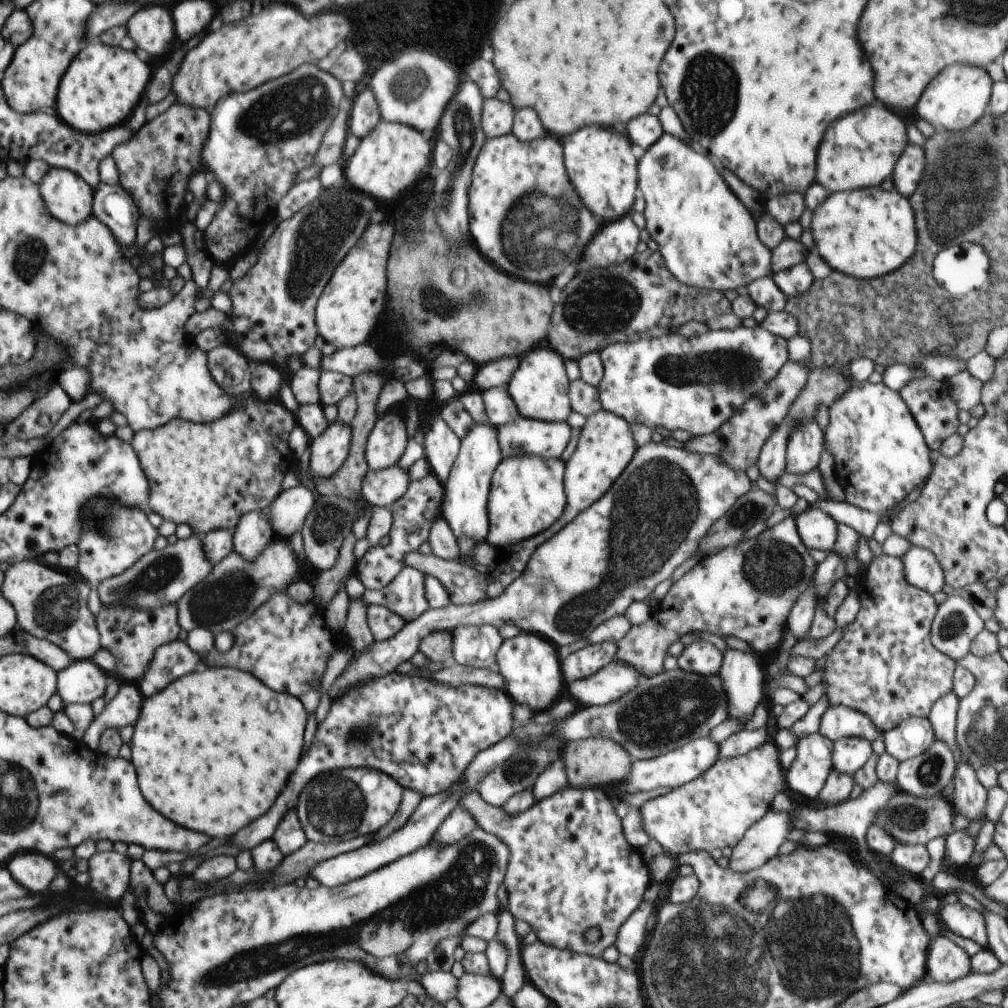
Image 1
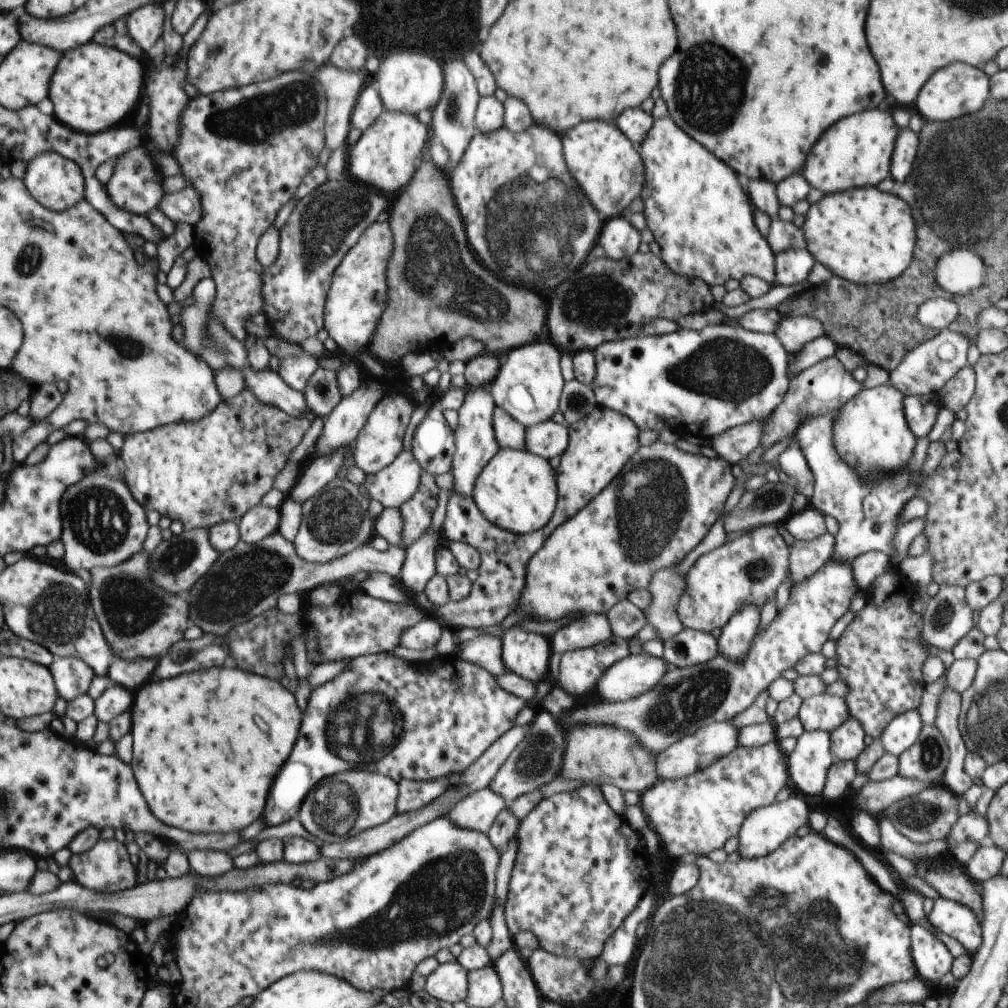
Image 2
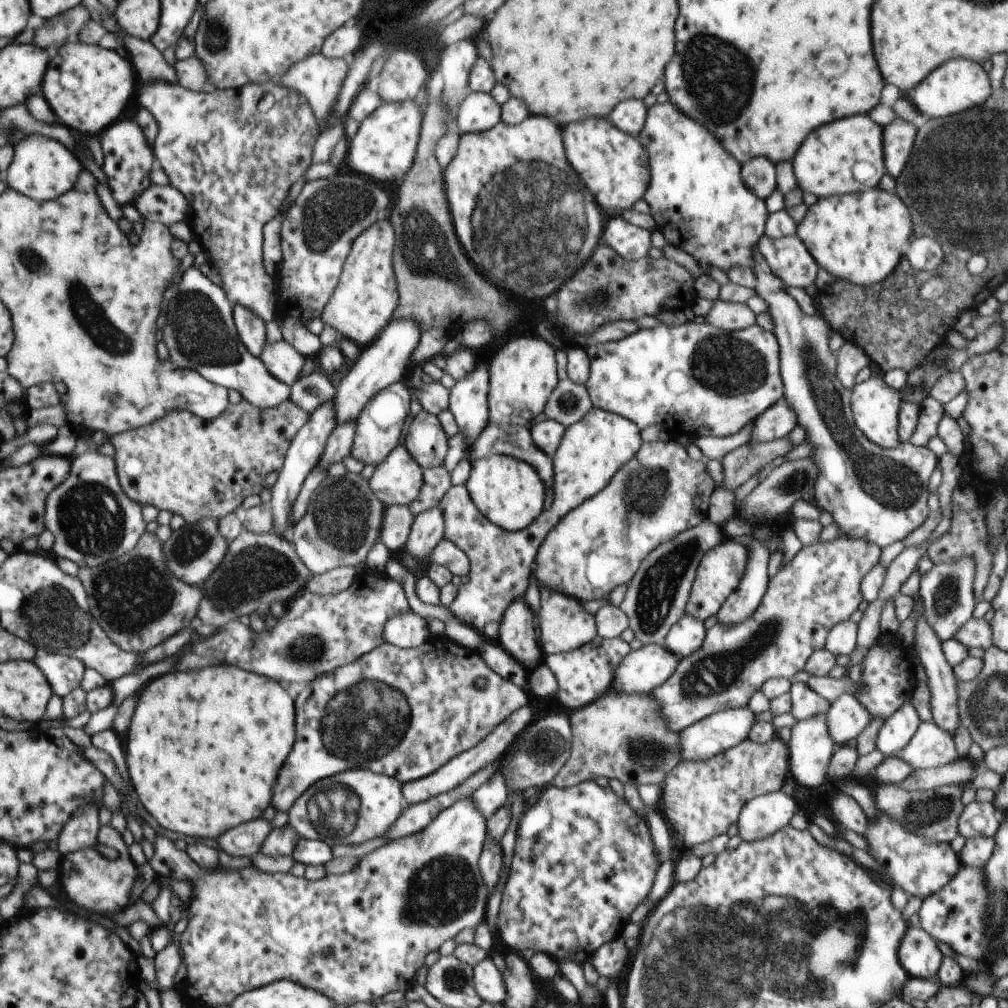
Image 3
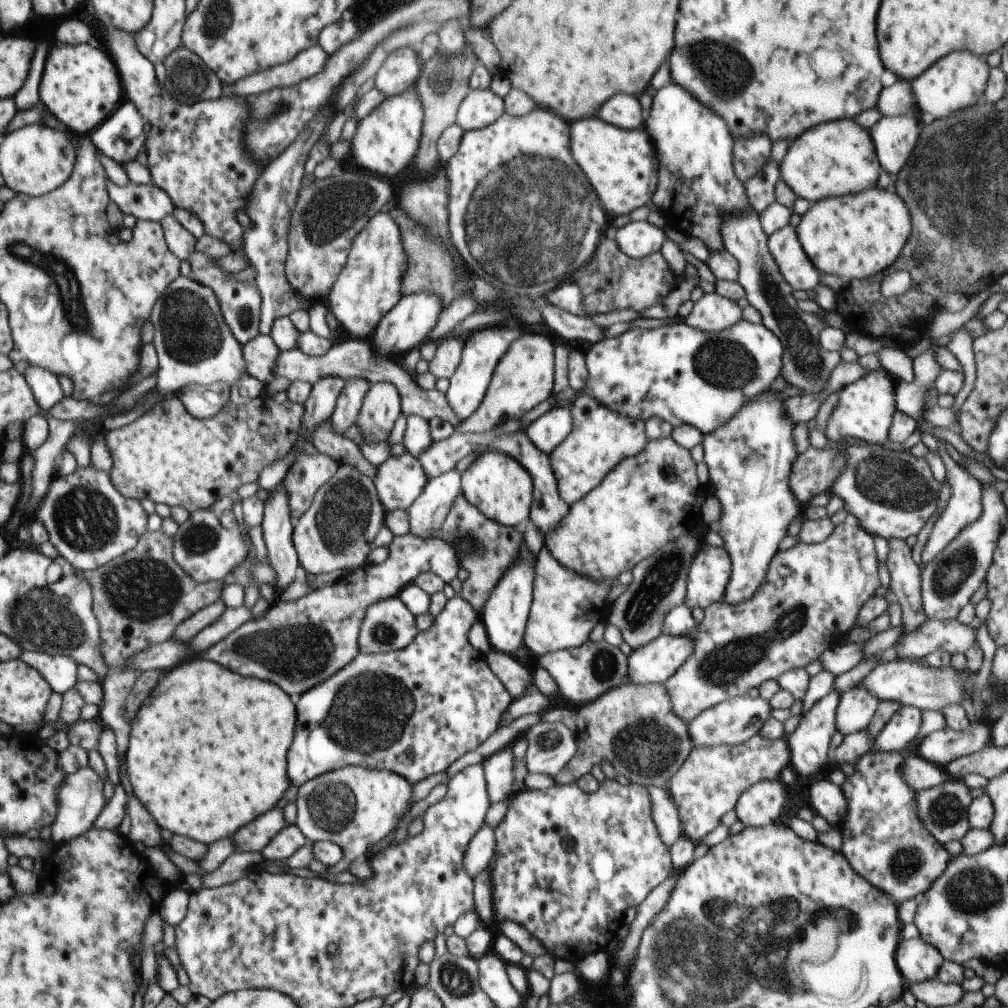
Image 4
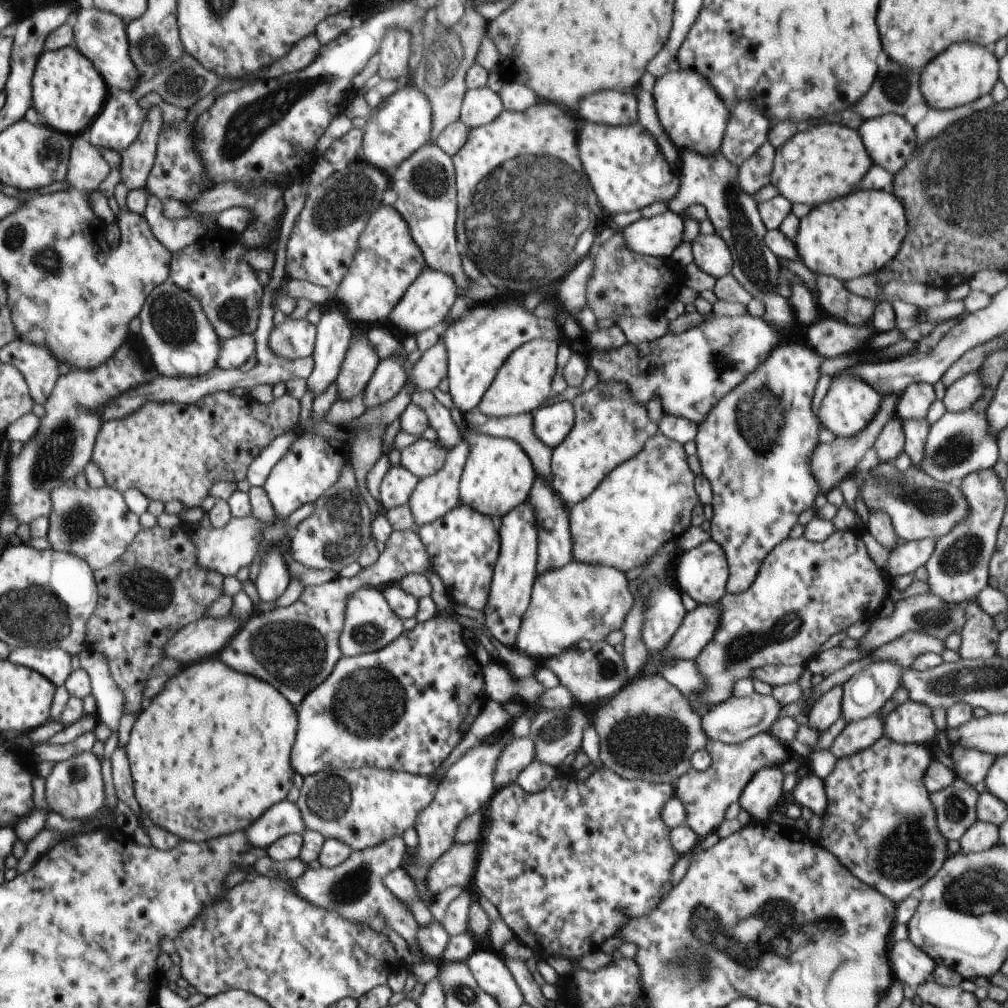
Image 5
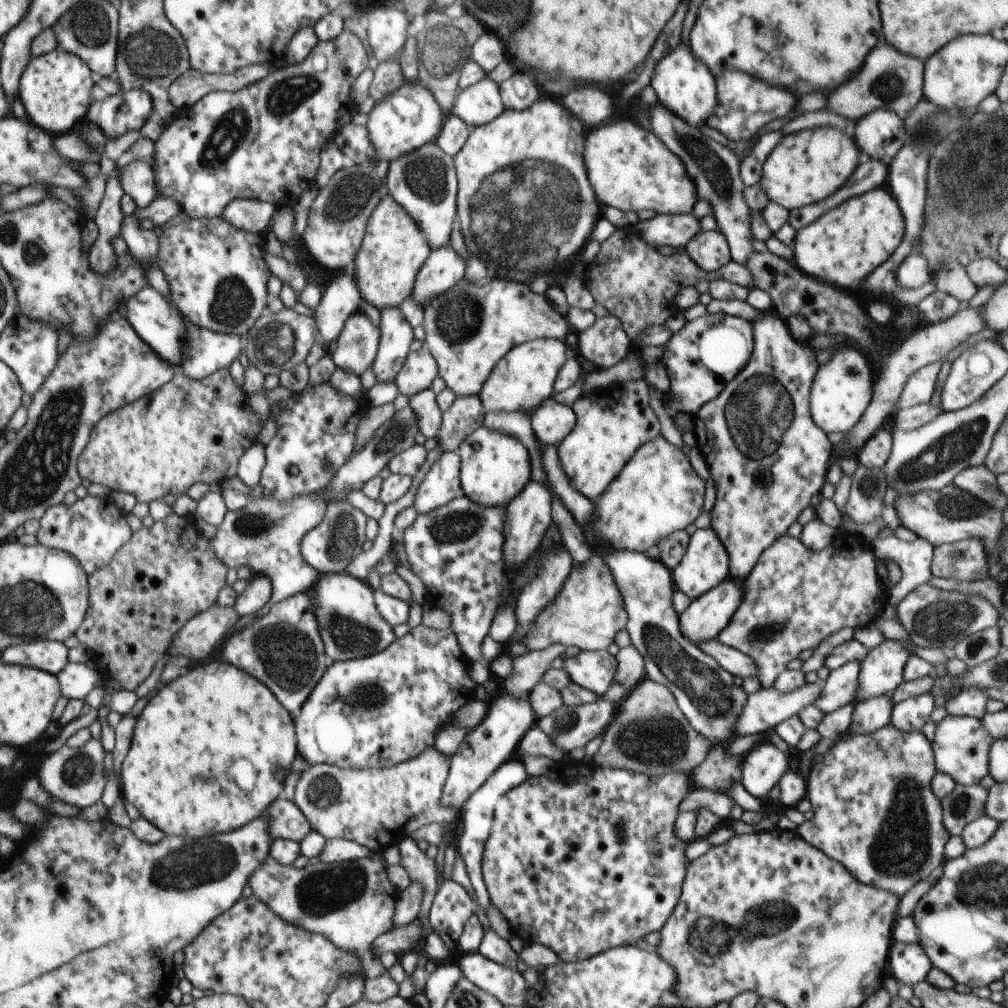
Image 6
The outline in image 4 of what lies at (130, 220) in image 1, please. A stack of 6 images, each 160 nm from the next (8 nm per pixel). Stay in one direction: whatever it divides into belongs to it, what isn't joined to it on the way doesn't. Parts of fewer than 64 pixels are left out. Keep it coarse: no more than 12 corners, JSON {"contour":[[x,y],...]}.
{"contour":[[124,99],[88,136],[124,166],[139,160],[145,123]]}

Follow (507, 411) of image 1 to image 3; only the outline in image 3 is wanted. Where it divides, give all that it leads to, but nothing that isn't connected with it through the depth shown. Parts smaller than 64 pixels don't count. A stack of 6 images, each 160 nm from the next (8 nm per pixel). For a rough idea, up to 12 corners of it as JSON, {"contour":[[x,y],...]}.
{"contour":[[490,421],[469,450],[470,460],[508,455],[531,464],[553,485],[553,458],[529,427]]}

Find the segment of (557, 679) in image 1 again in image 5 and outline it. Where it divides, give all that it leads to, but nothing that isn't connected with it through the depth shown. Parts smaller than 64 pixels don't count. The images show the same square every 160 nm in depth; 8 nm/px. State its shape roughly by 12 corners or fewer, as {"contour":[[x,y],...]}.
{"contour":[[526,502],[501,518],[485,628],[512,648],[537,577]]}

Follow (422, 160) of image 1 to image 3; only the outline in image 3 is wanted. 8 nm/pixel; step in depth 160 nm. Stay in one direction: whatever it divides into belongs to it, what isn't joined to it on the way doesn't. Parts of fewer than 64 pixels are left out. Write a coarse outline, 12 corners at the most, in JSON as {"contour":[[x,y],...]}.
{"contour":[[383,102],[349,139],[358,174],[398,182],[417,153],[423,112]]}

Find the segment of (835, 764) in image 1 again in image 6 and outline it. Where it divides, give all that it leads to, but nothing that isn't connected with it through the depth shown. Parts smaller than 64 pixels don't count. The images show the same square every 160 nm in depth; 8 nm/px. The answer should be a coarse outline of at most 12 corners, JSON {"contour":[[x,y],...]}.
{"contour":[[884,639],[860,662],[856,702],[892,694],[909,651]]}

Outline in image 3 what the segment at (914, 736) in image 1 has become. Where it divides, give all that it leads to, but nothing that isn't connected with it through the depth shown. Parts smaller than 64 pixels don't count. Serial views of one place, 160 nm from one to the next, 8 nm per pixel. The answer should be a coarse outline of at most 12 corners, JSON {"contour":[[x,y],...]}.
{"contour":[[904,703],[882,723],[876,749],[897,755],[921,721]]}

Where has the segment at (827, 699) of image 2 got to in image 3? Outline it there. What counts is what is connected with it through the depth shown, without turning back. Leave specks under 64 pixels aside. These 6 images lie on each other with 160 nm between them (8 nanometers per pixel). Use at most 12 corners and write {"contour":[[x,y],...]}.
{"contour":[[792,681],[791,713],[798,721],[826,714],[831,702]]}

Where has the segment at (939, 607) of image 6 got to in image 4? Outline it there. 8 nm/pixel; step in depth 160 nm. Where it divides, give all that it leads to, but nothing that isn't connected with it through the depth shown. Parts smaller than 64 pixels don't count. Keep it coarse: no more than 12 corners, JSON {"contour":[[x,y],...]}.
{"contour":[[841,643],[819,655],[822,670],[840,676],[861,662],[863,643]]}

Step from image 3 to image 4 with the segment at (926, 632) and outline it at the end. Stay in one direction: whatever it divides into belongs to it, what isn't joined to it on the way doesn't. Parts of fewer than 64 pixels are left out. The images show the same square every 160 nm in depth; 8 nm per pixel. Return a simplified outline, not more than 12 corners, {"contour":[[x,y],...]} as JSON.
{"contour":[[905,540],[889,542],[891,592],[902,610],[904,634],[928,620],[921,571]]}

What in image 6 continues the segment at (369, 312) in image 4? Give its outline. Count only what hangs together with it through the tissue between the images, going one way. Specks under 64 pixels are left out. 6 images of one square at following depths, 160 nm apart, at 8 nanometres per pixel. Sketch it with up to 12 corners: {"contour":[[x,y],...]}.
{"contour":[[389,194],[349,269],[362,302],[398,308],[432,251]]}

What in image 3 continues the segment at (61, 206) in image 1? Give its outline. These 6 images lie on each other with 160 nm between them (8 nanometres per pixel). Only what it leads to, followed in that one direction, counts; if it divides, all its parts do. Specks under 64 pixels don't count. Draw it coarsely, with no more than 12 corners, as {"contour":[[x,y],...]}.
{"contour":[[38,134],[14,145],[8,187],[46,202],[78,182],[78,158]]}

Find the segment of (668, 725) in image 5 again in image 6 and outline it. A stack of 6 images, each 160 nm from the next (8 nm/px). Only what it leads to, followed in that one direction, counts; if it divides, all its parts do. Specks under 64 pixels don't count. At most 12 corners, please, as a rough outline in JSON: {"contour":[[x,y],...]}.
{"contour":[[647,676],[617,705],[592,758],[690,776],[713,743]]}

